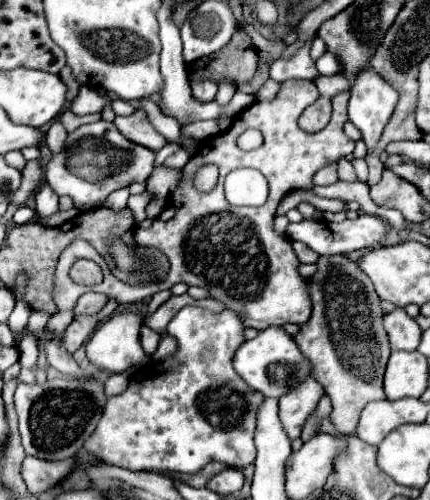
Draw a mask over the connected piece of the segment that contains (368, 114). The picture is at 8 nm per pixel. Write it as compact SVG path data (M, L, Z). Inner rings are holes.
M372 68L362 70L354 78L350 92L350 122L360 128L366 146L374 150L396 108L398 92L394 92L394 88L390 88L390 84L386 84Z

